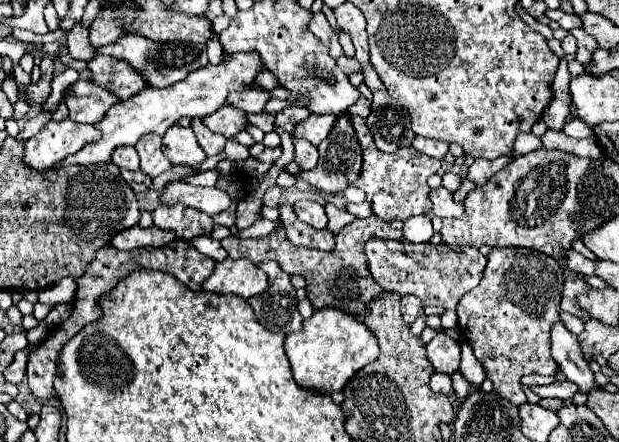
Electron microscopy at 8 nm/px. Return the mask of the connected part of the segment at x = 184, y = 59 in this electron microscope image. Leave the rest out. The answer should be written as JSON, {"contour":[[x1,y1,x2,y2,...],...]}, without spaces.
{"contour":[[127,34,113,44,101,46,97,52,111,54,119,60,127,60,133,68,137,68,149,80,149,84,153,88,167,88,167,86,183,80,189,72,193,72,209,62,205,44,193,44,193,42,167,42,165,44,165,42,153,42,143,36,133,36,133,34]]}

